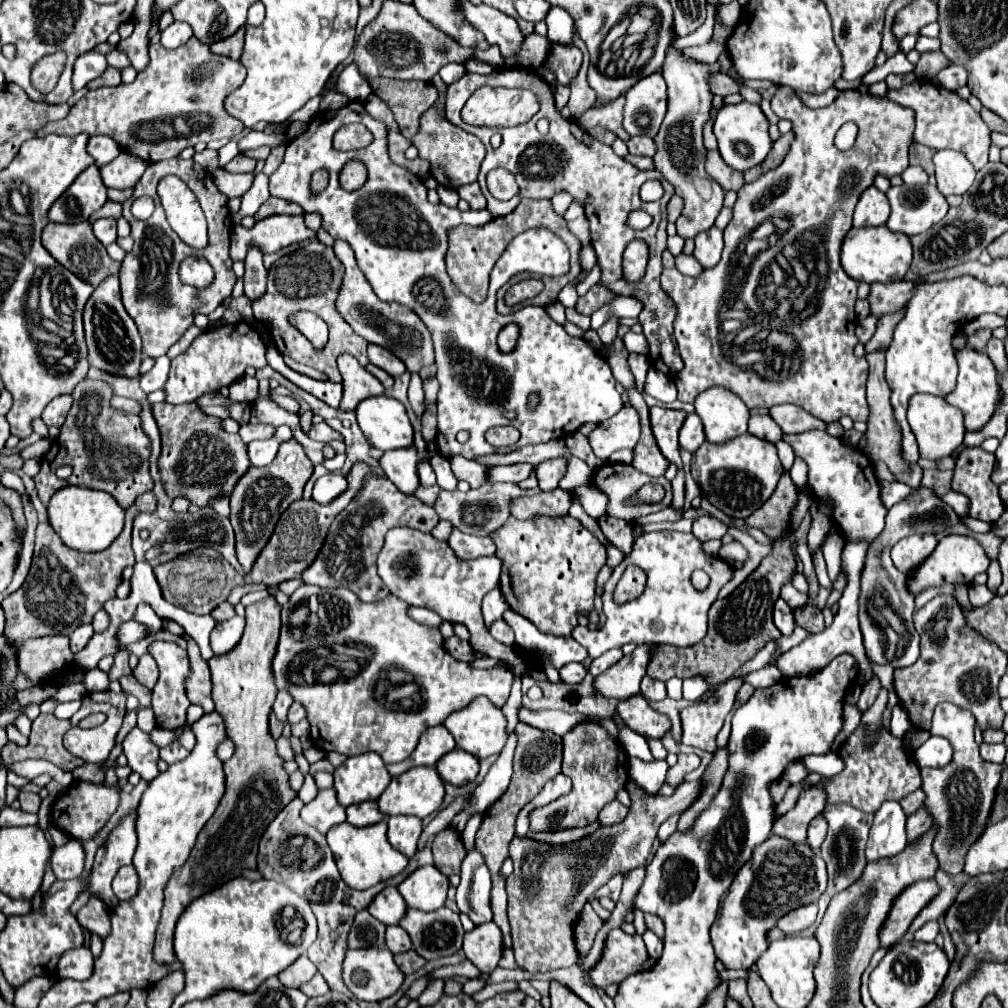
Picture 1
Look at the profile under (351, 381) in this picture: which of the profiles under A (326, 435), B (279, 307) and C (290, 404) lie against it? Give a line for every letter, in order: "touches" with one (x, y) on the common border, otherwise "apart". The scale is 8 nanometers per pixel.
A: apart
B: touches (353, 357)
C: apart

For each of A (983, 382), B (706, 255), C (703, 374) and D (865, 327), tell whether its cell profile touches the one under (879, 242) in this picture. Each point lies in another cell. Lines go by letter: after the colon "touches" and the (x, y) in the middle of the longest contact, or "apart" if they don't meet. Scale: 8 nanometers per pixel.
A: apart
B: apart
C: touches (840, 259)
D: apart

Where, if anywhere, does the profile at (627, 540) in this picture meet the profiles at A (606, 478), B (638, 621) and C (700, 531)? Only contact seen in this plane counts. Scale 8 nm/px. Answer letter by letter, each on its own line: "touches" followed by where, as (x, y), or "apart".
A: touches (620, 518)
B: touches (631, 547)
C: apart

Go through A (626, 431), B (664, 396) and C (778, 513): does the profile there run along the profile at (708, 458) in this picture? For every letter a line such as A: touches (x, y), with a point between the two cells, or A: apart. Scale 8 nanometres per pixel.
A: apart
B: apart
C: touches (768, 499)

